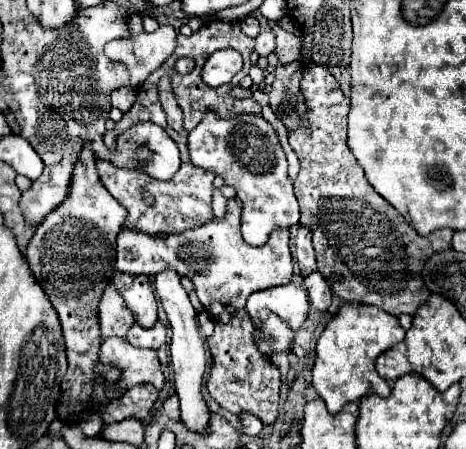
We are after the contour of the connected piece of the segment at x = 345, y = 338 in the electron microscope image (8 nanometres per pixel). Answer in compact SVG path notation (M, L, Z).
M345 303L339 313L327 323L317 341L317 357L313 365L313 387L327 403L329 413L339 413L345 403L361 401L367 395L389 397L391 385L377 375L375 359L389 347L403 341L405 331L397 317L377 307Z

